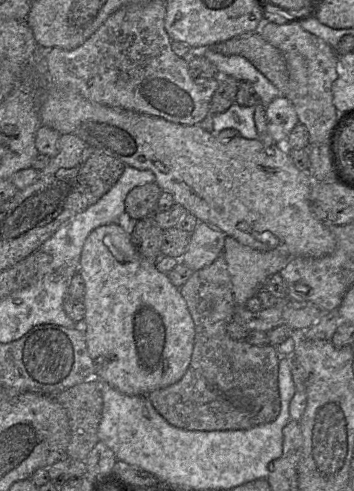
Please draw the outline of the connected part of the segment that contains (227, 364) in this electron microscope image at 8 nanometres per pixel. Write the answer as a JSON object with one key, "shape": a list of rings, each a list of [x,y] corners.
{"shape":[[[223,254],[210,265],[193,271],[180,288],[195,326],[191,362],[184,376],[175,384],[146,395],[155,410],[171,425],[196,431],[243,430],[274,421],[280,412],[278,363],[280,355],[271,345],[255,346],[245,340],[234,340],[226,331],[232,320],[235,301],[232,282]]]}

